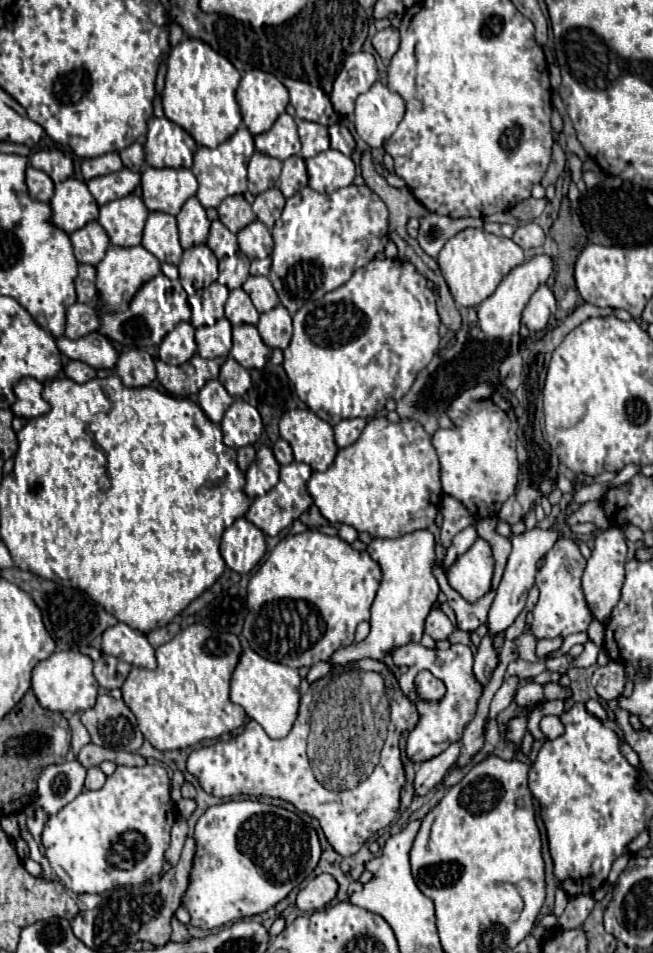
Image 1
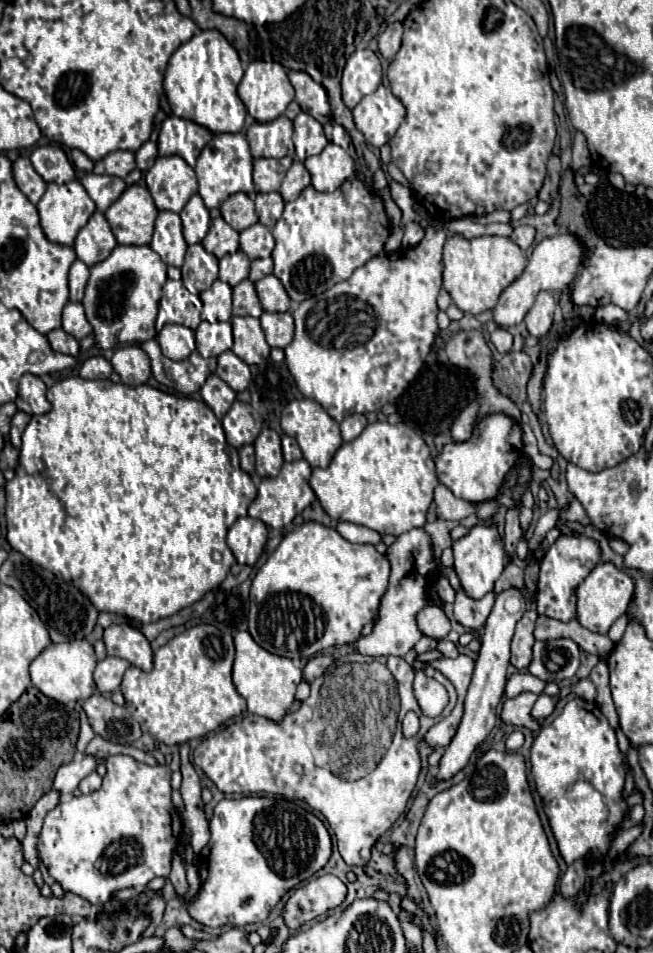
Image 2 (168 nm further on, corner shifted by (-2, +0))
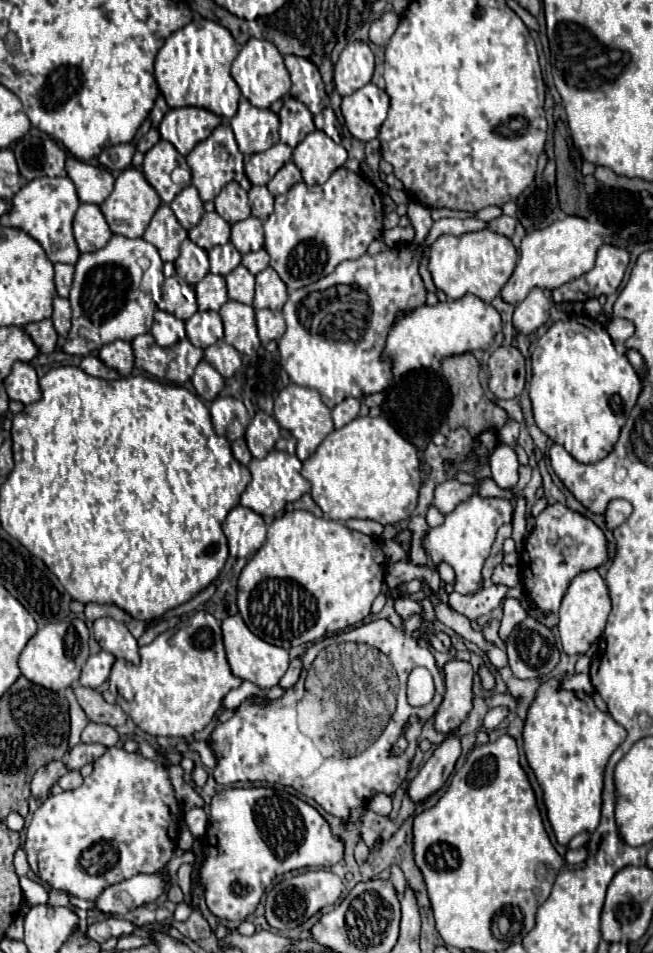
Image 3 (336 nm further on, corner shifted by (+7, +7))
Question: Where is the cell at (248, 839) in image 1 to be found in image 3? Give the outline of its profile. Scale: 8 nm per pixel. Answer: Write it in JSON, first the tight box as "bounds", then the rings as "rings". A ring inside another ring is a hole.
{"bounds":[199,788,343,922],"rings":[[[223,788],[209,804],[209,826],[203,836],[205,858],[199,868],[199,884],[203,886],[203,896],[207,908],[223,920],[241,922],[255,912],[265,888],[275,876],[307,866],[333,866],[343,858],[343,842],[337,840],[325,818],[307,802],[297,796],[275,790],[275,788]],[[241,886],[241,892],[233,888]]]}

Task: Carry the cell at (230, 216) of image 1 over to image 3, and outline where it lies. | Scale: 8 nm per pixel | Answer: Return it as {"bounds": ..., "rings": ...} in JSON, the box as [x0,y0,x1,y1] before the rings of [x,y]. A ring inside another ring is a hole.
{"bounds":[215,182,251,224],"rings":[[[237,182],[227,184],[215,198],[215,210],[229,224],[245,220],[247,216],[251,216],[251,208],[249,208],[249,202],[247,202],[247,192]]]}

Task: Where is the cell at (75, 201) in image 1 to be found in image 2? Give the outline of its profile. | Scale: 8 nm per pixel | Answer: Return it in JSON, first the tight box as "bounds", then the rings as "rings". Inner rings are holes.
{"bounds":[36,181,96,247],"rings":[[[70,181],[70,183],[64,183],[64,185],[50,183],[36,207],[38,207],[38,213],[40,213],[42,231],[48,237],[48,241],[52,241],[56,245],[66,245],[66,247],[74,245],[78,231],[88,223],[90,215],[96,211],[94,201],[88,197],[88,193],[86,193],[86,189],[82,187],[80,181]]]}

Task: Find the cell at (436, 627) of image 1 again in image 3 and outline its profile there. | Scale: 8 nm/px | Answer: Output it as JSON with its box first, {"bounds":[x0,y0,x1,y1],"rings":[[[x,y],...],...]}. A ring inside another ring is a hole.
{"bounds":[395,598,423,618],"rings":[[[399,598],[395,600],[395,610],[401,618],[409,618],[411,614],[423,614],[423,608],[419,602],[411,600],[411,598]]]}

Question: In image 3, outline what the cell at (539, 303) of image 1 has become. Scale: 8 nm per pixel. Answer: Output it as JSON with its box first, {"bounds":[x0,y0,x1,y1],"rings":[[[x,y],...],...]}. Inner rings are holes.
{"bounds":[513,288,551,334],"rings":[[[533,288],[527,294],[527,298],[515,306],[513,326],[521,334],[531,334],[541,324],[545,324],[549,320],[549,308],[551,308],[551,302],[543,294],[543,290],[541,288]]]}

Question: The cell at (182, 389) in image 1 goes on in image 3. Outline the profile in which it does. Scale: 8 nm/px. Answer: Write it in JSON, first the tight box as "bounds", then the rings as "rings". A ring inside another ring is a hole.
{"bounds":[133,334,203,384],"rings":[[[143,334],[133,340],[133,352],[139,370],[173,384],[185,384],[191,380],[195,366],[203,360],[203,350],[193,346],[187,338],[169,348],[159,348],[151,334]]]}

